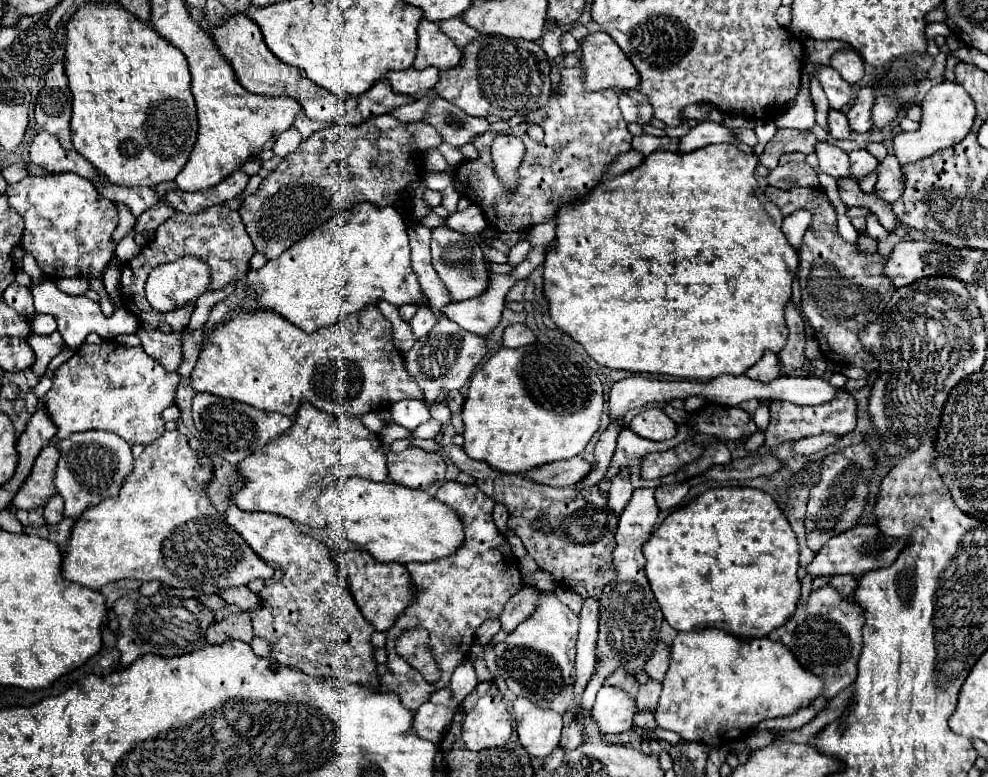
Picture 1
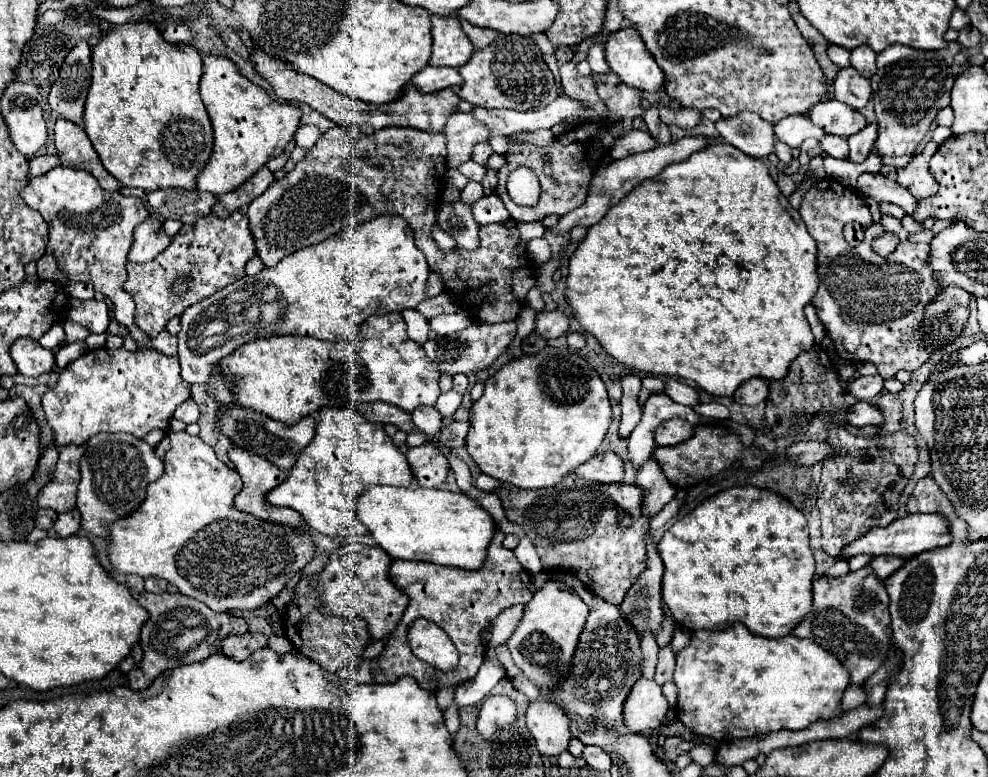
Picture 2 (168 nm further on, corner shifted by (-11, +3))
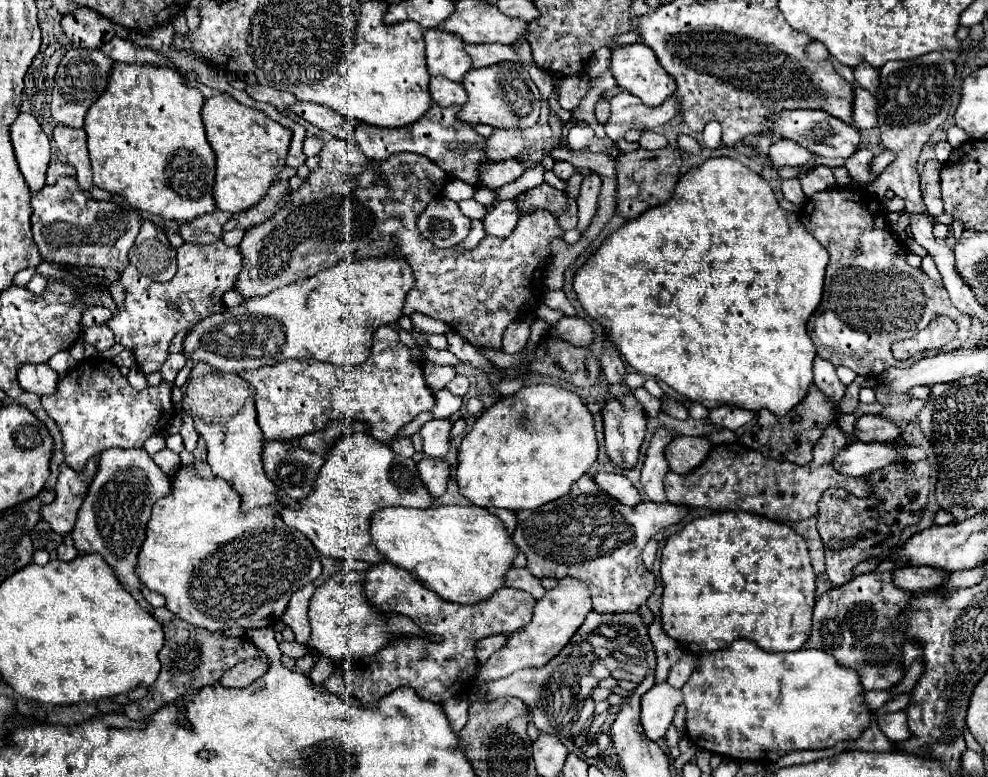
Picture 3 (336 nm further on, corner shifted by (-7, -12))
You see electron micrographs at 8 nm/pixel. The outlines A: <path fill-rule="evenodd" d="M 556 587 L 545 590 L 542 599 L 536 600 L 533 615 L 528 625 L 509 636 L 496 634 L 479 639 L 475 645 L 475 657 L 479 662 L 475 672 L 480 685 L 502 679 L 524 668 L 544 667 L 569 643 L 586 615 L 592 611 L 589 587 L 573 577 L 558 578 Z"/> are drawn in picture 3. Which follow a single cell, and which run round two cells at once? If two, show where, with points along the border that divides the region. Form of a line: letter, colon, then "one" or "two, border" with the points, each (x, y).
A: two, border (507, 636), (502, 645), (486, 661), (479, 664)

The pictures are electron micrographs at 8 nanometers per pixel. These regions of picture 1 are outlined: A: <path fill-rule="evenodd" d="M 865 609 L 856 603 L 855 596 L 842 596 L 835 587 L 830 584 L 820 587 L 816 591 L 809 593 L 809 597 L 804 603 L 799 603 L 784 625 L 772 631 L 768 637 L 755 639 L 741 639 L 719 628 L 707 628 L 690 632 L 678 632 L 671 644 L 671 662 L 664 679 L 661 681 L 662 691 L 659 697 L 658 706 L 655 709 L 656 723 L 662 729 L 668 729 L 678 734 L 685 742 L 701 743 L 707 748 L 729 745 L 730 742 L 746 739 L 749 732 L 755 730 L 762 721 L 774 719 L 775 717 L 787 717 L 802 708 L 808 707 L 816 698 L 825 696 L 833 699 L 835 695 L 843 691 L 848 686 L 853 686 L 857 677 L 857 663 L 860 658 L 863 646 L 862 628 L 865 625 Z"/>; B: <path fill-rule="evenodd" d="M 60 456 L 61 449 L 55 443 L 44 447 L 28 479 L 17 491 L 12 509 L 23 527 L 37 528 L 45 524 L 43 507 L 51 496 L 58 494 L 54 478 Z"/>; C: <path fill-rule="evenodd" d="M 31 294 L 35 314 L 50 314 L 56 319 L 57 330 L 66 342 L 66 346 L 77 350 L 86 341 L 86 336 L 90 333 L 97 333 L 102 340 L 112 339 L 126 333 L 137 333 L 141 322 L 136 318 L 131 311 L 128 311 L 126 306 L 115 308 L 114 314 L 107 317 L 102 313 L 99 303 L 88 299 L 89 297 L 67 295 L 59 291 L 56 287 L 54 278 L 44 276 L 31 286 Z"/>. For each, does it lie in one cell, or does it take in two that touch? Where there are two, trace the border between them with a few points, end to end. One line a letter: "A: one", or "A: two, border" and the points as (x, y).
A: two, border (768, 636), (770, 639), (780, 642), (801, 666), (819, 678), (822, 683), (822, 694)
B: two, border (42, 508), (16, 509), (14, 511)
C: one

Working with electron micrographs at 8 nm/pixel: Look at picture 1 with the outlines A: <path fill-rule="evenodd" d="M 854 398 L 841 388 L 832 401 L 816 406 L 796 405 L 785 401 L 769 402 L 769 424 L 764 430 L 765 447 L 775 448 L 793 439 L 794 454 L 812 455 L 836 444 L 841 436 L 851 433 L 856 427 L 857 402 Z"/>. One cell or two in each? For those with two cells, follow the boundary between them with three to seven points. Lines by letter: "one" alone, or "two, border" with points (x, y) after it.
A: two, border (840, 436), (832, 432), (821, 432), (795, 440)

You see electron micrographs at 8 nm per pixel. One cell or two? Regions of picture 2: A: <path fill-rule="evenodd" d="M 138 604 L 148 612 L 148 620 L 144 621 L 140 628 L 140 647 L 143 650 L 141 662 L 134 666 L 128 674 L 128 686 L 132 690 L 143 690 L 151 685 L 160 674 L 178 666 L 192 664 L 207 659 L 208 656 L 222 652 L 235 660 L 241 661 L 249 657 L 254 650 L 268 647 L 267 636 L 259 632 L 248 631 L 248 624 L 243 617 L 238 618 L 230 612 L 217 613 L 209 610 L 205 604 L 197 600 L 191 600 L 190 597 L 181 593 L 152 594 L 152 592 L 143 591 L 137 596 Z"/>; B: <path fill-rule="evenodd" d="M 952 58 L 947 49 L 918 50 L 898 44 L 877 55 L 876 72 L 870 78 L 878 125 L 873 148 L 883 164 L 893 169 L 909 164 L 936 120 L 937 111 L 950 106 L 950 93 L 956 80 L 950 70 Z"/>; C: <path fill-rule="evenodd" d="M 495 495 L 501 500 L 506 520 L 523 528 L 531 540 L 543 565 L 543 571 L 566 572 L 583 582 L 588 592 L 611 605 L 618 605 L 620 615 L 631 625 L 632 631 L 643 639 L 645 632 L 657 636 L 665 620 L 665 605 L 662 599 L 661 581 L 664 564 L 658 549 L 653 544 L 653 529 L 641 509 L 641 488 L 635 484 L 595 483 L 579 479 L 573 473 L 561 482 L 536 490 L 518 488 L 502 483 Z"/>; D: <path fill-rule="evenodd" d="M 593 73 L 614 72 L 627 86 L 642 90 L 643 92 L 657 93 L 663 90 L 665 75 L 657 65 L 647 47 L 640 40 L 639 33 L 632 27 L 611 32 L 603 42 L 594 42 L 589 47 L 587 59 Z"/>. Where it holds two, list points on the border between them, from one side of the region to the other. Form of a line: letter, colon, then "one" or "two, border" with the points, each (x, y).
A: two, border (247, 631), (230, 633), (220, 643), (220, 650)
B: one
C: two, border (649, 524), (643, 537), (645, 548), (644, 567), (617, 604)
D: two, border (603, 42), (603, 55), (610, 71)

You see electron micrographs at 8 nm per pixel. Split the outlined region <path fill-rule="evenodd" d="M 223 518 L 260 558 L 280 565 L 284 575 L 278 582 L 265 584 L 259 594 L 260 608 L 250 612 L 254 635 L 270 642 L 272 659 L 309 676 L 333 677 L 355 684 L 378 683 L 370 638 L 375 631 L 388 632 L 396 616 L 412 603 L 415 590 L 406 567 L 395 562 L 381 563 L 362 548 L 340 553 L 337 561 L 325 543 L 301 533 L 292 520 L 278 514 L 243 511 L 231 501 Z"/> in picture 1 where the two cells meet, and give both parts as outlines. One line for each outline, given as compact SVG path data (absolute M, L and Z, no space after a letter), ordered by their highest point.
M233 502L223 513L223 518L240 533L252 550L268 564L280 565L284 577L278 582L267 582L260 591L260 608L250 612L253 631L256 637L266 639L271 644L272 659L277 663L298 669L309 676L333 677L348 683L376 684L377 663L370 638L374 626L363 617L352 596L349 595L339 571L338 561L333 558L325 543L301 533L292 520L278 514L249 512L239 509Z
M352 548L340 553L338 566L345 588L363 617L374 626L375 631L388 632L396 622L396 616L410 606L415 595L406 567L395 562L381 563L362 548Z

